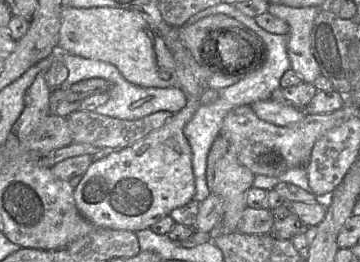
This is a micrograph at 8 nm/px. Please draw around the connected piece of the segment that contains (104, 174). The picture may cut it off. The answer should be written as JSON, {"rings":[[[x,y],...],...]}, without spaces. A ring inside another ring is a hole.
{"rings":[[[162,23],[158,26],[158,34],[172,54],[177,75],[177,88],[185,94],[187,103],[181,111],[173,114],[161,128],[150,132],[129,146],[111,151],[95,159],[83,174],[74,188],[75,205],[81,215],[98,228],[126,230],[136,233],[150,228],[154,223],[169,215],[175,208],[190,202],[195,195],[192,151],[184,135],[184,128],[200,105],[202,86],[197,81],[189,64],[191,56],[179,39],[178,28]]]}

